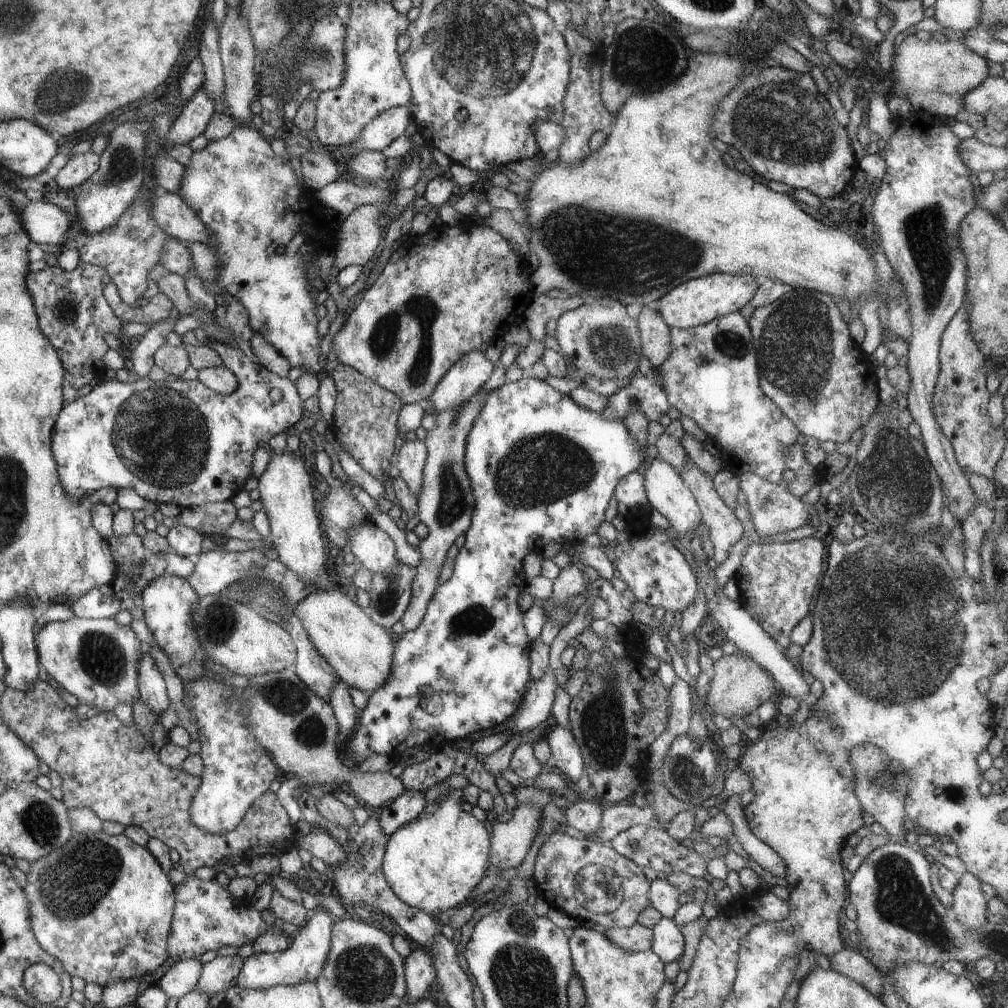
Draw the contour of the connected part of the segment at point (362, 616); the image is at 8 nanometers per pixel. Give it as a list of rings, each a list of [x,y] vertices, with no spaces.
[[[339,589],[312,592],[296,608],[314,647],[348,687],[371,695],[391,678],[394,668],[394,639],[378,626],[365,610]]]

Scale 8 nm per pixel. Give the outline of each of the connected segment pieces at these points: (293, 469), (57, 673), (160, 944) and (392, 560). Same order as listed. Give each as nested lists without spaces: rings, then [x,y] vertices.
[[[269,444],[265,447],[270,452],[270,460],[268,460],[268,468],[264,470],[264,474],[258,478],[258,492],[260,492],[260,501],[264,512],[268,515],[270,521],[270,530],[272,531],[269,538],[273,546],[272,556],[282,562],[292,572],[296,572],[302,580],[306,582],[314,582],[318,584],[328,584],[330,574],[324,574],[324,554],[326,554],[326,544],[324,544],[324,532],[320,528],[320,520],[318,520],[318,512],[316,512],[316,502],[314,502],[314,490],[312,490],[312,480],[310,474],[304,466],[304,462],[292,454],[292,452],[274,452]]]
[[[113,617],[48,622],[35,638],[40,668],[56,685],[78,698],[80,705],[96,706],[112,713],[118,704],[130,704],[140,694],[140,663],[144,645],[130,625],[121,625]]]
[[[75,834],[68,845],[53,850],[48,857],[32,862],[30,866],[25,890],[33,910],[34,931],[41,946],[63,963],[67,974],[104,987],[109,981],[120,982],[157,973],[169,950],[166,940],[173,927],[174,886],[146,848],[128,840],[125,835]]]
[[[372,520],[356,530],[350,530],[350,544],[344,553],[352,553],[356,560],[372,574],[390,574],[400,562],[396,558],[394,541],[377,528]]]

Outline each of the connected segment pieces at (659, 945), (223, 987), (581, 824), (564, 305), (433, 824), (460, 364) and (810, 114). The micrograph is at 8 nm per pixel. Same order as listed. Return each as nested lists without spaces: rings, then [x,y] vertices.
[[[663,917],[658,924],[652,926],[651,950],[668,965],[670,962],[681,960],[685,954],[685,940],[681,927],[673,920]]]
[[[240,956],[214,958],[203,966],[196,988],[208,996],[208,1000],[216,994],[226,992],[232,987],[232,980],[238,977],[243,959]]]
[[[579,799],[570,806],[562,806],[566,824],[588,834],[596,832],[602,823],[603,805],[593,804],[586,799]]]
[[[534,294],[533,302],[526,308],[524,324],[528,328],[529,339],[538,342],[546,339],[546,326],[550,320],[557,320],[568,311],[579,307],[576,297],[562,299],[553,295]]]
[[[448,790],[432,804],[426,804],[418,818],[400,826],[394,834],[389,836],[390,840],[386,844],[382,874],[392,888],[392,892],[405,904],[430,915],[452,912],[468,902],[472,896],[472,890],[476,890],[476,886],[480,886],[484,876],[490,870],[491,829],[484,822],[475,818],[472,813],[467,814],[462,810],[460,807],[462,799],[463,790]]]
[[[472,350],[464,354],[438,382],[434,394],[426,401],[435,414],[450,406],[462,406],[470,396],[487,382],[494,372],[494,365],[484,350]]]
[[[780,66],[752,70],[742,76],[742,82],[716,106],[712,136],[740,150],[750,164],[748,172],[807,190],[825,202],[840,196],[859,170],[846,127],[836,121],[817,83],[808,74]]]

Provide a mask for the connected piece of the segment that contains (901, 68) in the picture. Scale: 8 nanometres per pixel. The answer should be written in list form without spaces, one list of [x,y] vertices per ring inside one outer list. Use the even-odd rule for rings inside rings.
[[[910,32],[904,42],[894,50],[892,68],[890,68],[890,76],[888,76],[890,78],[889,92],[902,92],[904,94],[906,90],[922,90],[922,92],[938,92],[964,97],[970,90],[976,90],[986,78],[990,77],[987,62],[988,60],[984,56],[980,56],[974,50],[966,48],[964,42],[959,42],[958,40],[938,42],[935,39],[924,41],[919,40]]]

